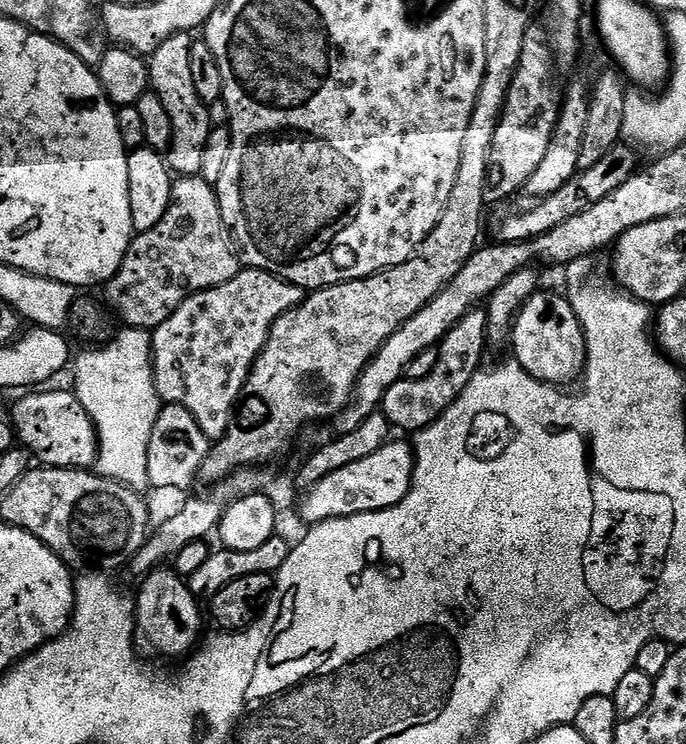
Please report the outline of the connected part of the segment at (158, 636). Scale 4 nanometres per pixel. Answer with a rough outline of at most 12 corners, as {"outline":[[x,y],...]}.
{"outline":[[168,566],[134,596],[142,640],[160,656],[201,643],[197,597]]}

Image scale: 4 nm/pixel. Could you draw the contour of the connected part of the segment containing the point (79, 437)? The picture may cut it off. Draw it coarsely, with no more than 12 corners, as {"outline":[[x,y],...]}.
{"outline":[[75,391],[11,405],[16,439],[46,468],[91,469],[98,441]]}

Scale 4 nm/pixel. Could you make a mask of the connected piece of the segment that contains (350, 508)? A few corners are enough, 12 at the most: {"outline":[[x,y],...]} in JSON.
{"outline":[[413,445],[382,450],[303,493],[311,526],[386,510],[412,488]]}

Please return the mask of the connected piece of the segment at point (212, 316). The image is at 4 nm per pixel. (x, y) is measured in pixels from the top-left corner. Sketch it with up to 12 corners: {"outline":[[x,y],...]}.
{"outline":[[244,268],[152,335],[156,393],[215,442],[305,289]]}

